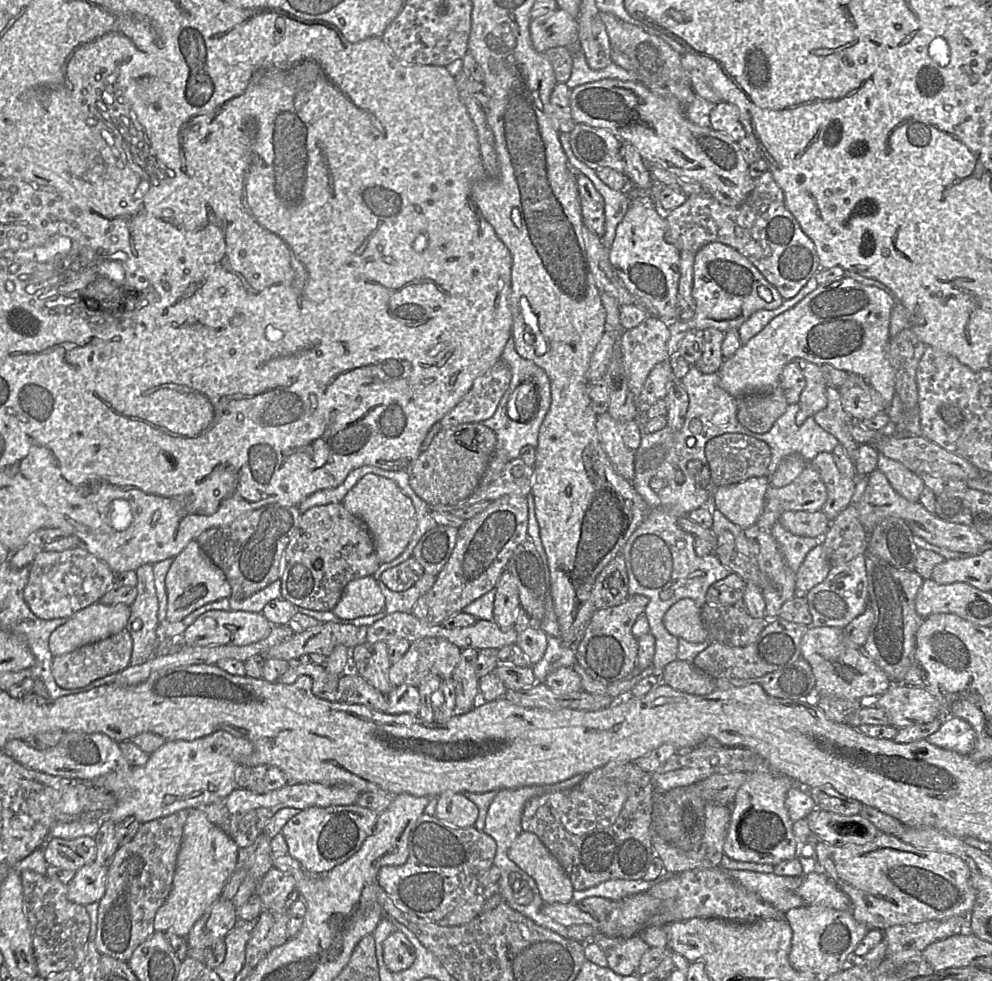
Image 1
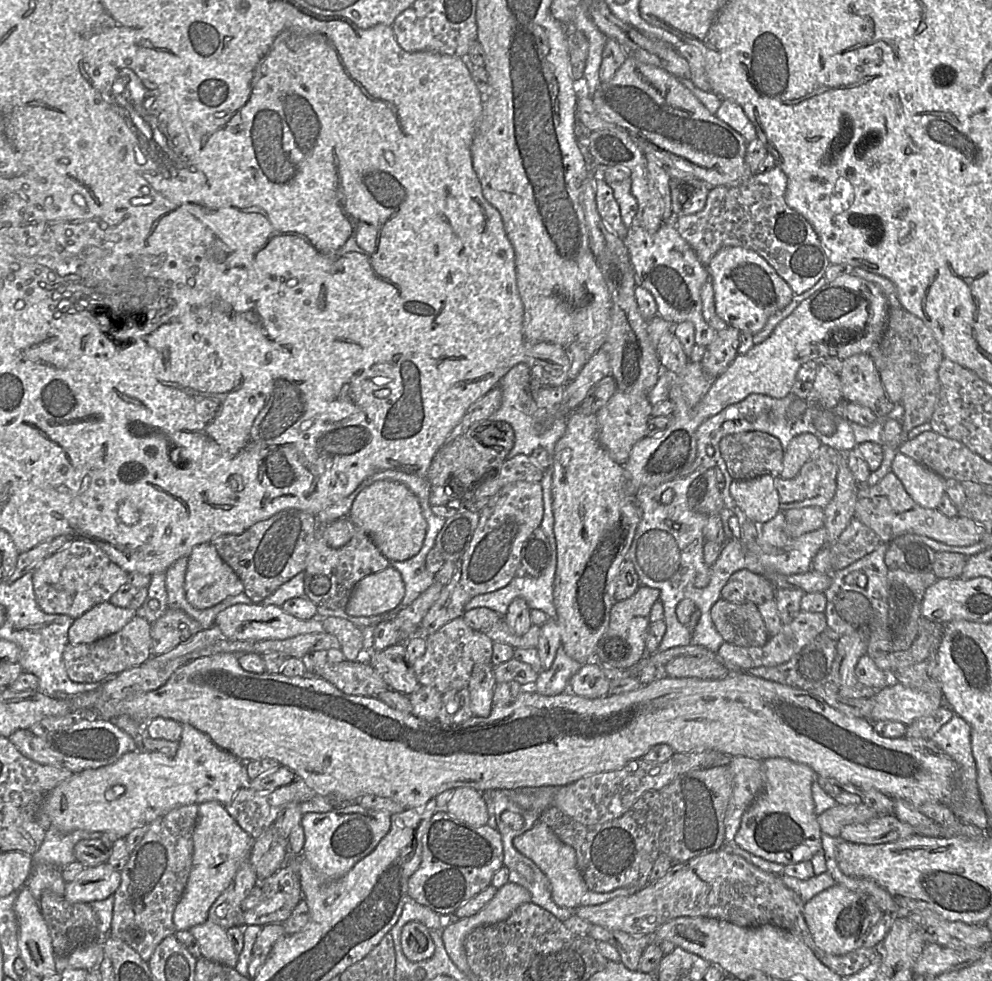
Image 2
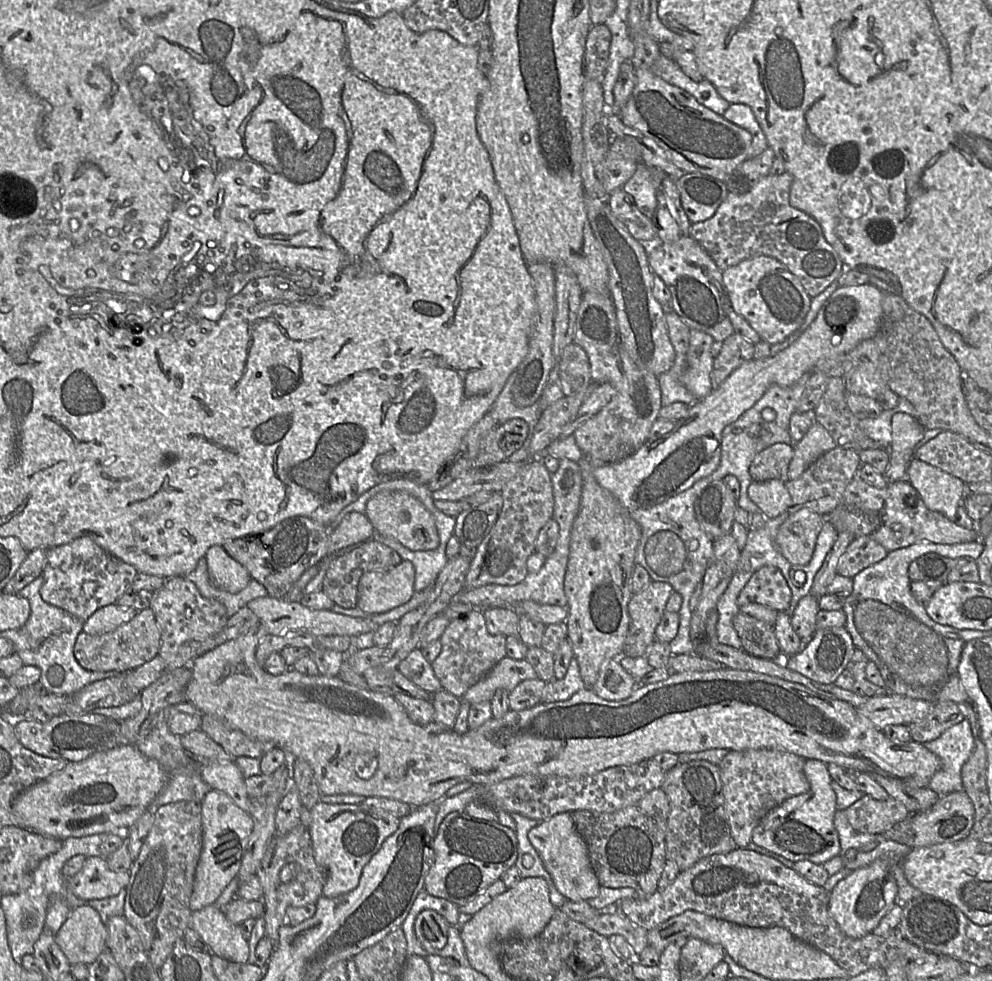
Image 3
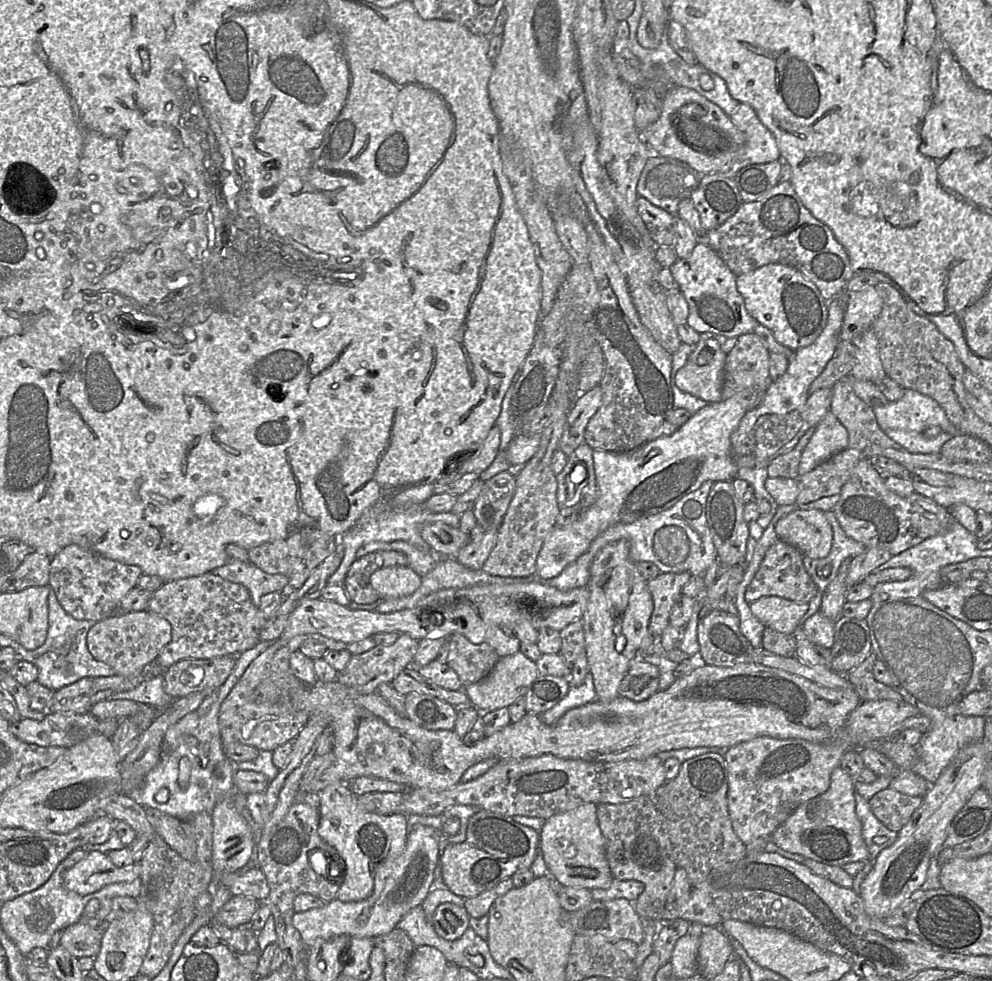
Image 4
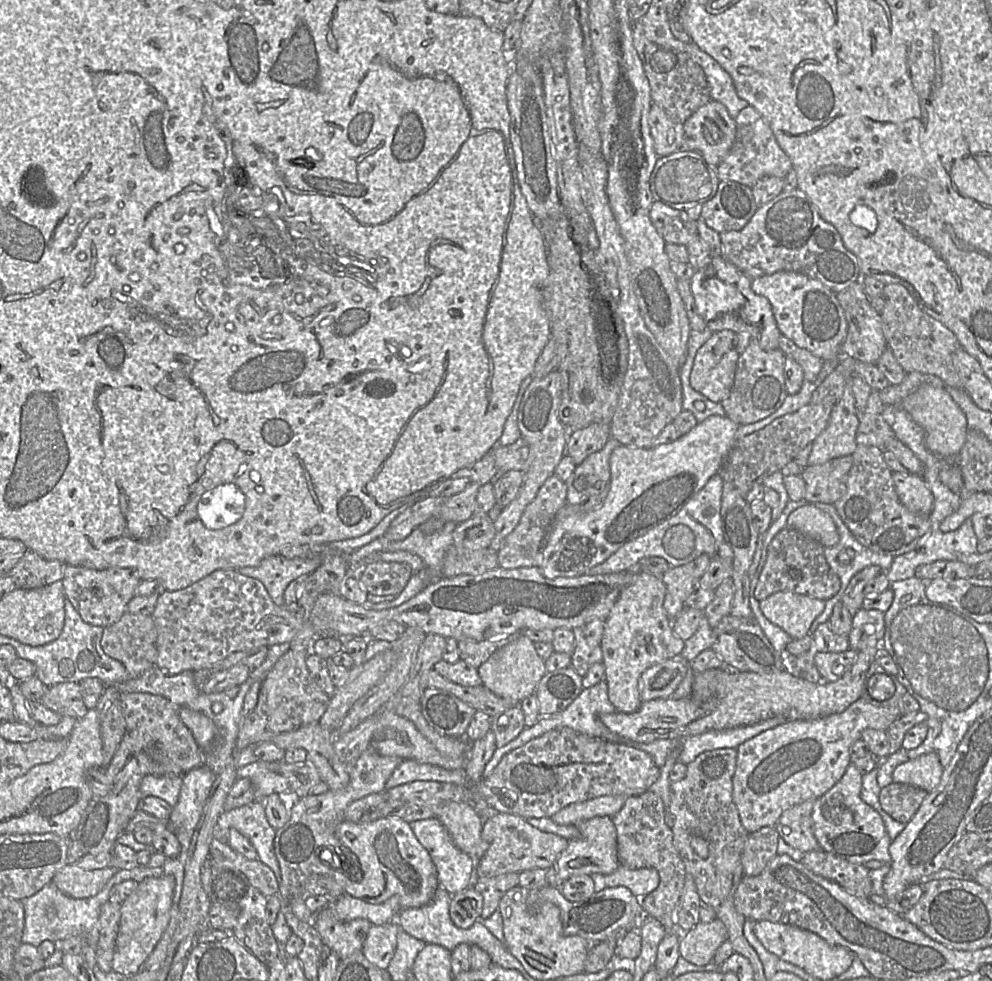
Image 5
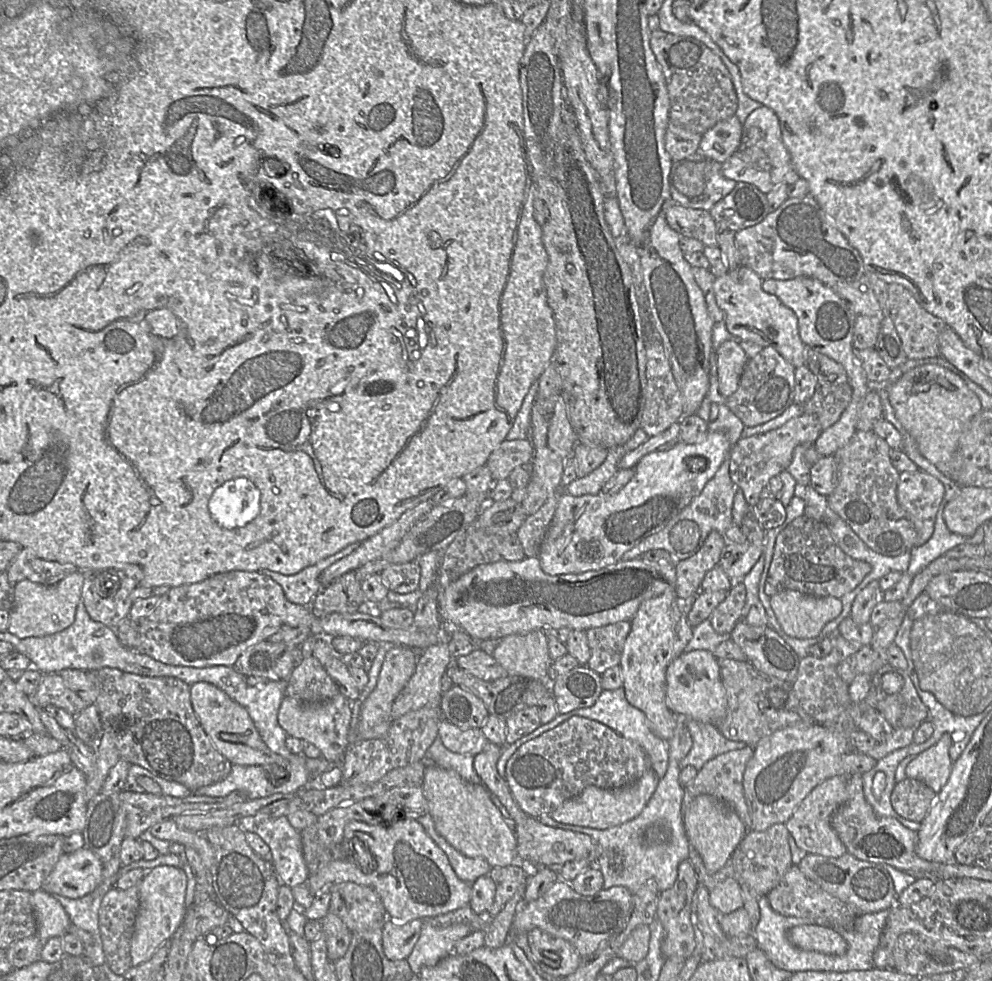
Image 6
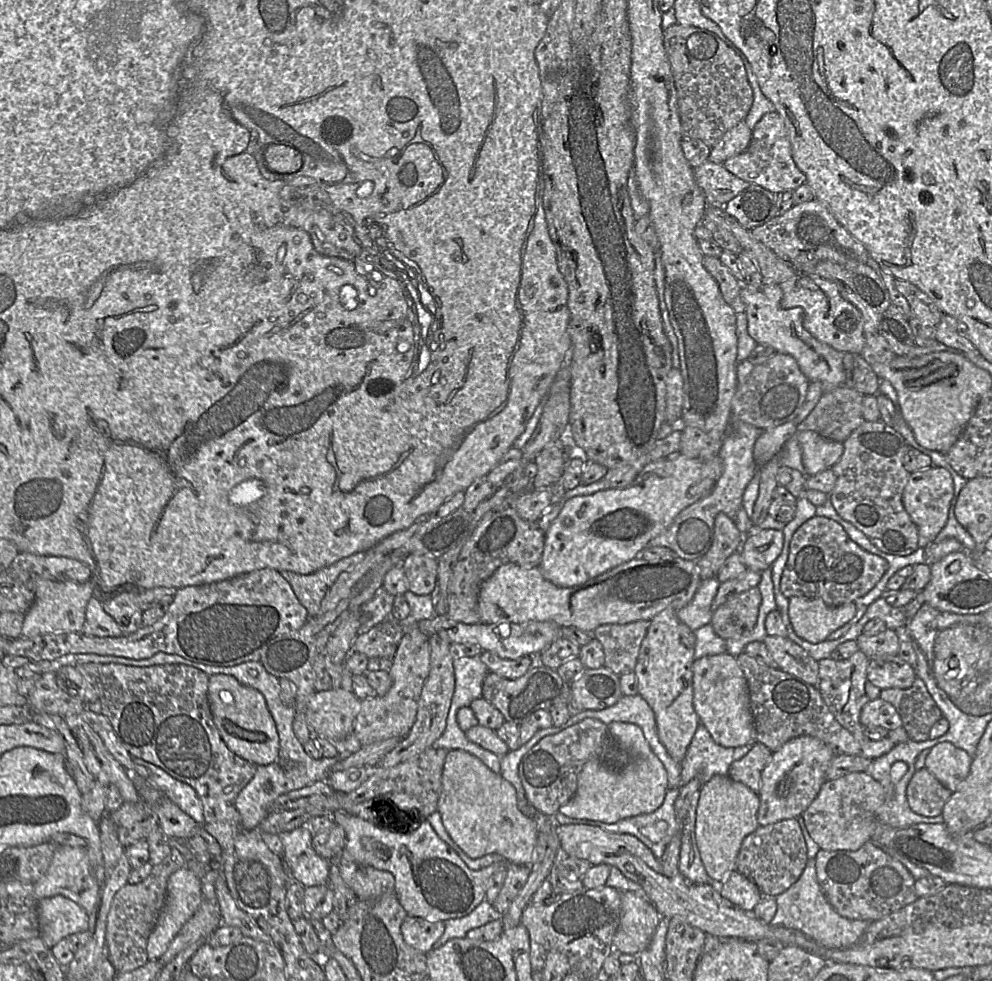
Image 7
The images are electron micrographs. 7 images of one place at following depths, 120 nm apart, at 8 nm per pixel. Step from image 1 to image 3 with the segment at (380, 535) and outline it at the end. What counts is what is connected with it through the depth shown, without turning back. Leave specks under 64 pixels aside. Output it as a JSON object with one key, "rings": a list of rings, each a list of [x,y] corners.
{"rings":[[[384,490],[367,501],[364,514],[377,535],[393,538],[413,551],[435,550],[440,544],[432,514],[414,496],[403,491]]]}

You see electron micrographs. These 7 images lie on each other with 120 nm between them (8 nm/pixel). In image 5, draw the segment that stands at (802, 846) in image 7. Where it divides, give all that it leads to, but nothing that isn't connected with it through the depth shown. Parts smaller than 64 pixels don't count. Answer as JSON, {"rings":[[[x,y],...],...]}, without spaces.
{"rings":[[[775,826],[763,827],[749,834],[741,857],[743,874],[746,876],[759,875],[778,855],[779,839],[780,836]]]}

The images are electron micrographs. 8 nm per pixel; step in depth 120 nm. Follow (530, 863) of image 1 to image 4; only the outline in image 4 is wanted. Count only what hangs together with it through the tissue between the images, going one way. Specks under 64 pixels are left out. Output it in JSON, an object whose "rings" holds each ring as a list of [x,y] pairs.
{"rings":[[[588,803],[546,819],[539,830],[539,853],[564,887],[608,888],[614,878],[606,858],[606,844],[597,820],[598,804]]]}

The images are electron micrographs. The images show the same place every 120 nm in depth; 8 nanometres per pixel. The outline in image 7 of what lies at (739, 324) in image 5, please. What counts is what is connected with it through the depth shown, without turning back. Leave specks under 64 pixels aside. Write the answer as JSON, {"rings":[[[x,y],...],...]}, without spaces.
{"rings":[[[763,283],[757,290],[742,285],[740,297],[745,305],[748,334],[758,343],[767,345],[775,352],[792,356],[801,372],[809,381],[819,382],[825,391],[844,386],[847,382],[843,366],[845,353],[815,339],[803,327],[804,310],[800,307],[783,309],[780,305],[782,290],[776,284]]]}

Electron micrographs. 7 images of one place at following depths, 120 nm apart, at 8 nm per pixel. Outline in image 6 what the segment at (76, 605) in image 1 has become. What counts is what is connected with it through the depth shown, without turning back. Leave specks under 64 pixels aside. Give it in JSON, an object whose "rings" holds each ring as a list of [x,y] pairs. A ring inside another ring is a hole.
{"rings":[[[134,564],[122,565],[120,569],[115,571],[84,572],[81,599],[90,618],[115,629],[129,617],[131,606],[135,601],[133,591],[140,585],[142,579],[142,569]],[[112,577],[115,579],[113,583],[111,583]],[[110,588],[112,588],[112,592],[109,592]]]}

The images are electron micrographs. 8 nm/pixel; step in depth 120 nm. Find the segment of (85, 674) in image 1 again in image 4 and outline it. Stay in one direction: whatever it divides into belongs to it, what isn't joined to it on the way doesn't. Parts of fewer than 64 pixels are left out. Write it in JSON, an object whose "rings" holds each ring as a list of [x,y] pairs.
{"rings":[[[144,610],[130,613],[115,613],[95,622],[87,634],[87,648],[93,658],[116,671],[116,675],[134,677],[148,665],[156,663],[162,649],[171,641],[172,627],[163,617]]]}

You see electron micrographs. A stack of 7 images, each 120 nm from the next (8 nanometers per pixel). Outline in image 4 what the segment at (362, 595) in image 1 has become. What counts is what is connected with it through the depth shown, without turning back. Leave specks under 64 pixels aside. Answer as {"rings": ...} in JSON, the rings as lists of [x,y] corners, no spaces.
{"rings":[[[408,565],[382,568],[370,577],[370,584],[385,600],[412,594],[421,584],[419,577]]]}

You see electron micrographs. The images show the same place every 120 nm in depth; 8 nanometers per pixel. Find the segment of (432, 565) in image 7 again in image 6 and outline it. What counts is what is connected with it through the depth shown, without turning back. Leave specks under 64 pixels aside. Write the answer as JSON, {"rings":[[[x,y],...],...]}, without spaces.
{"rings":[[[413,560],[391,564],[380,572],[382,581],[391,592],[401,594],[414,592],[418,589],[421,569]]]}

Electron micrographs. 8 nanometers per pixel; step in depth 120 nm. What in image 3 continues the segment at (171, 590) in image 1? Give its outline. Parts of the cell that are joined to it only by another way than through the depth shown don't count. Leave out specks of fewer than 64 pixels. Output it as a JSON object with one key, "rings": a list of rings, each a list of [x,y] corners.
{"rings":[[[220,545],[211,546],[206,554],[209,579],[218,589],[235,594],[250,582],[247,569],[233,559]]]}

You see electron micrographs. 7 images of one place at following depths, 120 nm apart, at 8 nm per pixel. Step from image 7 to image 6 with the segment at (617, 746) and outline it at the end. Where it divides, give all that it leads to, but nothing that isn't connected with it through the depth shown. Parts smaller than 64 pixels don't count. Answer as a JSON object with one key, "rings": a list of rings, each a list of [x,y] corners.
{"rings":[[[650,769],[635,782],[614,789],[588,786],[578,795],[566,800],[549,815],[557,822],[576,826],[606,829],[638,817],[654,794],[660,778]]]}

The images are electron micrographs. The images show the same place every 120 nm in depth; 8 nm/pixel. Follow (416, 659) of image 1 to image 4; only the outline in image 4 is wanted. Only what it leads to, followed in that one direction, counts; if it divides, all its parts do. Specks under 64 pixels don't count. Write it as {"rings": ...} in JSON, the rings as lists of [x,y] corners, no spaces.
{"rings":[[[499,627],[487,631],[485,640],[474,644],[462,634],[452,634],[447,639],[449,652],[447,661],[464,685],[483,679],[502,657],[519,651],[521,641],[502,632]]]}

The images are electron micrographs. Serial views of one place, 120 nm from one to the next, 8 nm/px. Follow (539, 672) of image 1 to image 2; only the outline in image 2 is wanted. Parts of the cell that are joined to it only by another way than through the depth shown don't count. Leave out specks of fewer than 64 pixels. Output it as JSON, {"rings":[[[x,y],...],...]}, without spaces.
{"rings":[[[561,646],[557,650],[551,667],[538,673],[533,691],[542,696],[556,696],[569,691],[570,679],[579,671],[581,666],[565,653]]]}

